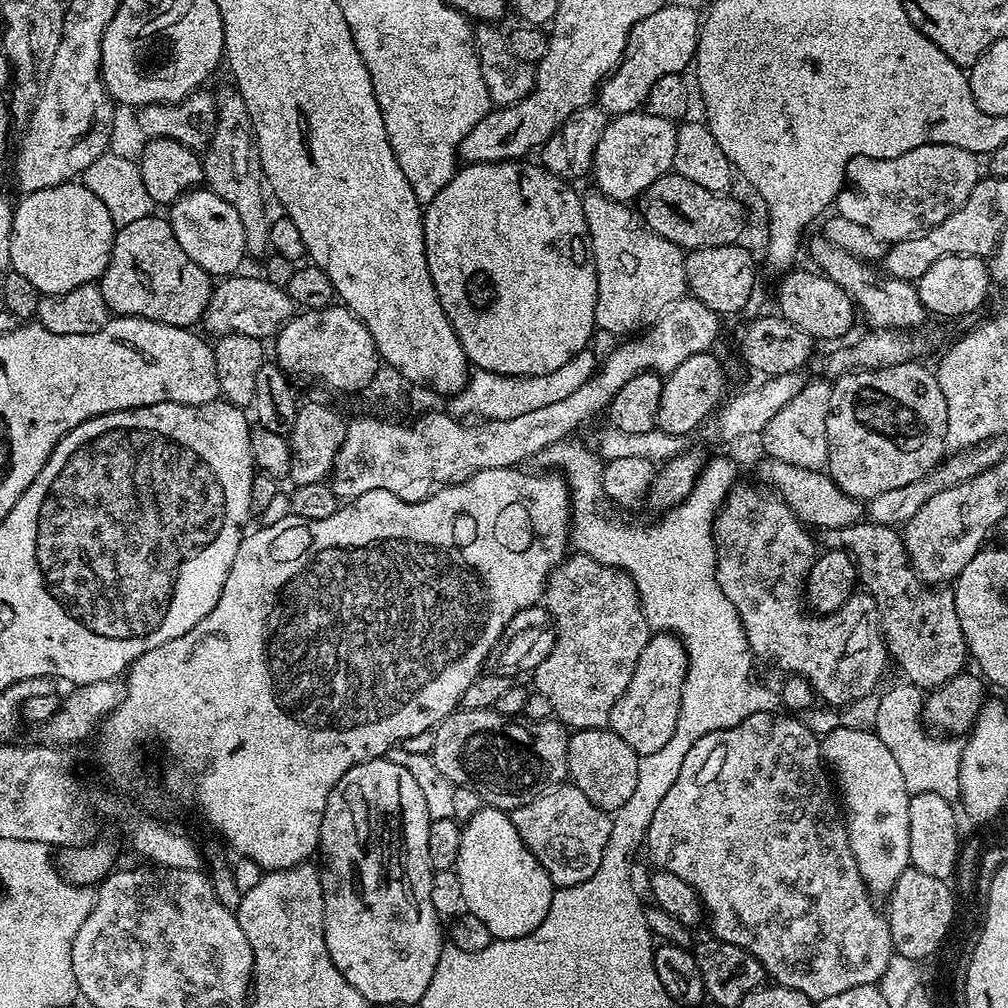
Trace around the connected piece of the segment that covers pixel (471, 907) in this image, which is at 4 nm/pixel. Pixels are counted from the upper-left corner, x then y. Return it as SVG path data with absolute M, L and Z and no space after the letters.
M482 806L465 821L454 870L461 883L464 908L485 923L493 939L524 937L549 913L553 882L522 842L511 815L501 808Z

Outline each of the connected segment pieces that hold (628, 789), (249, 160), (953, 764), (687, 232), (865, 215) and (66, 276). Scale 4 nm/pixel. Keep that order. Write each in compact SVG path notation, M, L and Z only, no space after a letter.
M583 728L573 731L568 738L567 744L567 768L569 781L576 788L582 790L582 794L593 802L594 806L606 813L614 813L630 800L634 794L635 783L638 782L639 756L636 751L626 744L618 734L614 734L609 728Z
M234 86L227 87L215 89L214 92L216 100L216 125L212 131L212 140L202 152L204 184L211 188L214 194L218 194L218 198L222 198L226 202L230 202L230 206L234 206L234 211L238 213L238 218L242 222L244 247L247 255L249 257L260 256L263 252L267 253L269 251L268 225L270 223L270 215L268 216L267 210L264 209L264 192L266 196L266 188L262 183L260 158L256 154L256 141L252 134L252 123L250 122L250 114L246 110L246 102L242 102L242 94L237 88Z
M899 682L889 692L879 693L880 701L876 704L876 725L874 731L902 770L909 793L925 792L942 794L942 798L955 801L960 795L960 753L962 744L956 738L941 738L926 730L922 719L924 696L921 689L913 684Z
M669 174L658 178L658 182L651 184L638 197L638 215L648 231L674 242L682 249L726 246L737 243L744 232L744 208L730 197L706 190L681 176Z
M945 144L918 146L889 160L859 156L848 164L850 186L836 195L835 211L847 214L858 226L866 226L885 245L908 240L938 226L968 201L970 190L982 179L982 164L976 160L977 153Z
M69 182L19 198L10 234L11 271L22 274L46 296L66 294L66 290L99 281L110 262L117 226L95 194L80 182Z

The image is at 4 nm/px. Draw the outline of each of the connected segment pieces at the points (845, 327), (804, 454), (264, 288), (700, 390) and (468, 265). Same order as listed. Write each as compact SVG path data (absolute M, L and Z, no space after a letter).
M789 270L779 277L780 285L776 288L775 311L786 322L798 326L806 334L810 334L813 341L840 340L843 341L852 323L858 320L858 309L855 302L843 292L833 280L819 271L796 272Z
M827 379L811 380L805 383L802 390L798 390L798 394L794 394L794 398L790 398L790 402L786 402L786 406L782 406L782 410L778 410L778 414L774 414L774 418L770 418L770 422L765 426L762 433L764 439L764 448L769 457L773 460L781 460L790 466L802 466L803 468L823 469L828 463L828 439L826 438L826 418L830 410L830 394L832 393L832 385Z
M237 274L221 279L213 287L212 297L204 311L202 328L205 328L205 333L213 332L213 337L216 338L237 332L264 342L275 337L284 323L297 315L298 305L288 297L287 291L278 285L272 285L263 275L244 275Z
M711 351L694 354L694 358L686 358L678 370L663 377L662 402L658 402L656 427L666 430L666 434L692 434L708 415L709 419L717 411L718 405L725 399L724 368L719 358L712 355Z
M527 159L523 160L503 160L502 162L494 162L493 164L464 164L450 178L450 182L446 186L442 186L442 190L434 197L428 205L423 209L424 213L424 249L426 250L426 262L430 270L430 278L434 282L434 290L436 297L440 299L442 310L446 314L446 318L450 322L450 326L454 330L454 334L458 338L458 342L462 346L462 350L468 355L469 365L475 366L482 371L492 371L496 375L506 376L538 376L550 374L552 369L564 367L572 358L580 352L585 351L589 347L592 334L596 328L596 299L598 298L598 282L596 281L596 265L592 263L592 254L590 245L586 239L588 235L588 227L586 226L586 218L584 217L584 202L581 193L576 193L572 186L565 186L561 179L550 173L539 163L528 164Z

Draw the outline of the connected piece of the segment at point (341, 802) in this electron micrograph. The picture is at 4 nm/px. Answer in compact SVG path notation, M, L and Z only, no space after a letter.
M381 758L371 760L370 762L362 762L355 764L350 770L346 770L346 774L342 774L342 778L338 778L338 782L334 786L334 790L330 790L330 798L326 802L326 810L322 818L322 826L320 827L320 846L318 849L320 868L320 881L322 882L322 890L324 891L324 937L326 938L326 950L330 954L330 962L334 962L334 966L338 966L338 974L342 974L342 978L346 978L346 982L350 982L350 986L354 986L354 990L358 990L358 994L362 994L362 998L366 998L369 1005L376 1004L412 1004L419 1005L422 994L426 994L426 986L430 986L430 978L434 978L434 966L438 966L438 958L440 951L446 947L445 937L442 935L442 917L434 910L434 902L430 902L430 882L432 881L432 867L430 866L430 854L426 854L426 834L428 833L428 822L430 813L428 813L428 800L424 797L424 788L416 781L416 776L408 768L403 768L400 764L395 764L392 758Z

